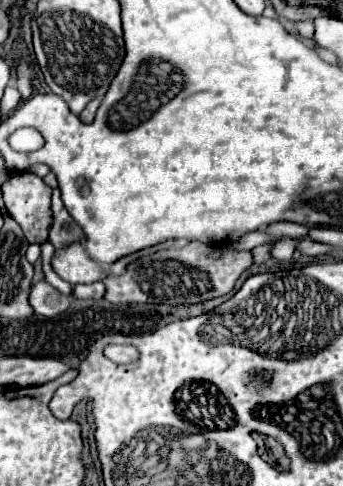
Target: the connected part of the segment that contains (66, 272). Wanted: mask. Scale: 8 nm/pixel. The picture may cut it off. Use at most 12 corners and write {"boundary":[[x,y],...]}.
{"boundary":[[80,245],[56,251],[52,267],[70,285],[106,277]]}

